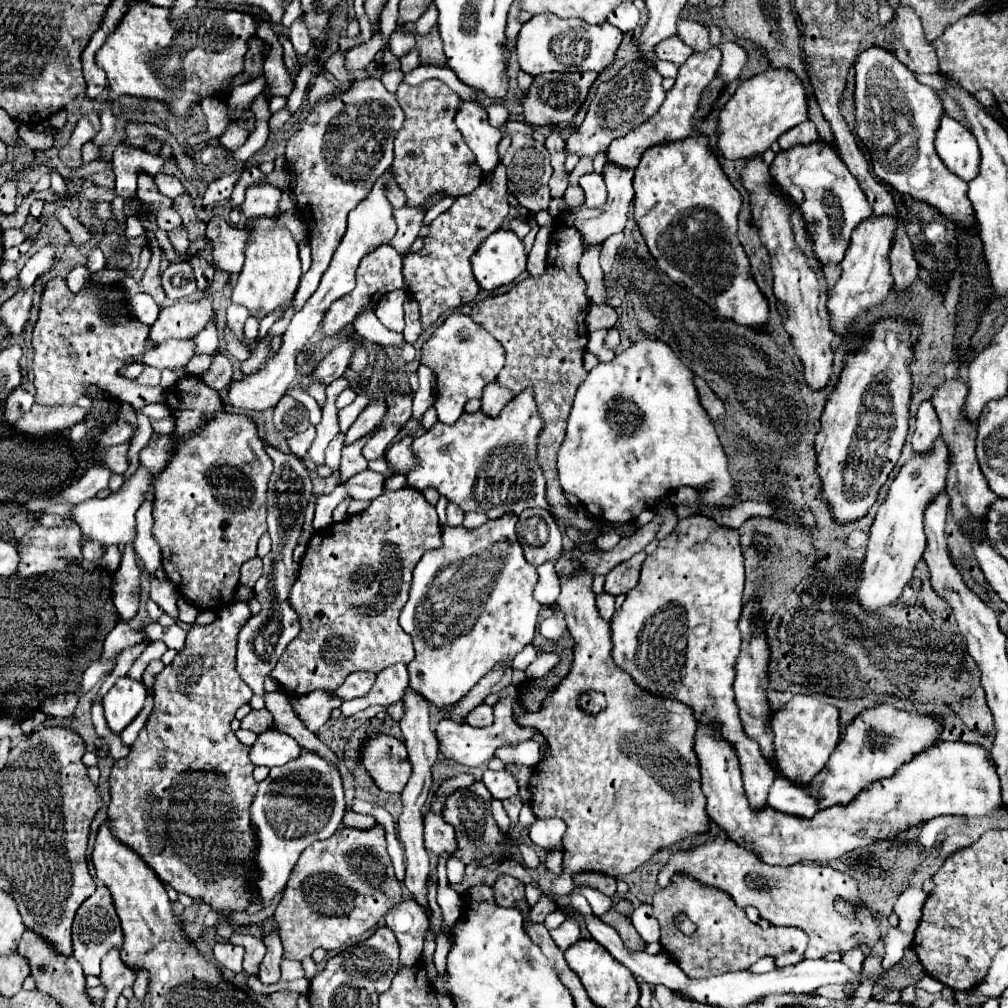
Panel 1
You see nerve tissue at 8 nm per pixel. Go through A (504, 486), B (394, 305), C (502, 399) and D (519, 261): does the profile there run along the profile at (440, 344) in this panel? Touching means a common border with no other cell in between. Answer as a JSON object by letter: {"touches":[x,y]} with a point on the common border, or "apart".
{"A":{"touches":[451,423]},"B":"apart","C":{"touches":[485,387]},"D":"apart"}

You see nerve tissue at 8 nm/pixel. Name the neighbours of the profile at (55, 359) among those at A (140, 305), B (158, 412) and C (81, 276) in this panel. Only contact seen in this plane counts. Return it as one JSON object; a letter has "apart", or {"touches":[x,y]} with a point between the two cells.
{"A":{"touches":[134,316]},"B":{"touches":[152,403]},"C":{"touches":[71,291]}}

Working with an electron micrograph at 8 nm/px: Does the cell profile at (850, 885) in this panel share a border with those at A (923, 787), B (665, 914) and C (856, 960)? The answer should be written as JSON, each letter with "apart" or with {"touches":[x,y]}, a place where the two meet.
{"A":{"touches":[768,862]},"B":{"touches":[707,884]},"C":{"touches":[854,948]}}

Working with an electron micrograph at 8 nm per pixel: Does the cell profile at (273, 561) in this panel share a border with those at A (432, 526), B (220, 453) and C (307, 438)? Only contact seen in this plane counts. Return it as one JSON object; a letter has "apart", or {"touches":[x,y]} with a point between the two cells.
{"A":{"touches":[297,616]},"B":{"touches":[267,483]},"C":{"touches":[296,455]}}

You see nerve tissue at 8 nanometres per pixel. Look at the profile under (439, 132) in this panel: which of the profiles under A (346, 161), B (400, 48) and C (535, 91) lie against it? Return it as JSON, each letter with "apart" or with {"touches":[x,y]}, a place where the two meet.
{"A":{"touches":[398,130]},"B":"apart","C":"apart"}

